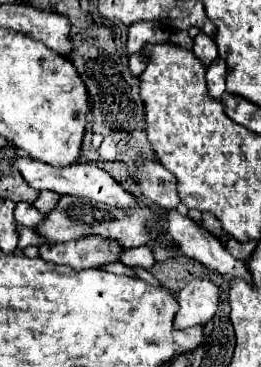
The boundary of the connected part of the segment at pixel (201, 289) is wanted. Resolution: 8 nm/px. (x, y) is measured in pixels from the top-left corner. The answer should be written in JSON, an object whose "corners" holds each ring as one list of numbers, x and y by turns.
{"corners":[[195,278,179,292,177,302,179,302,179,312,173,322,177,330,203,326,217,312,219,288,211,280]]}

